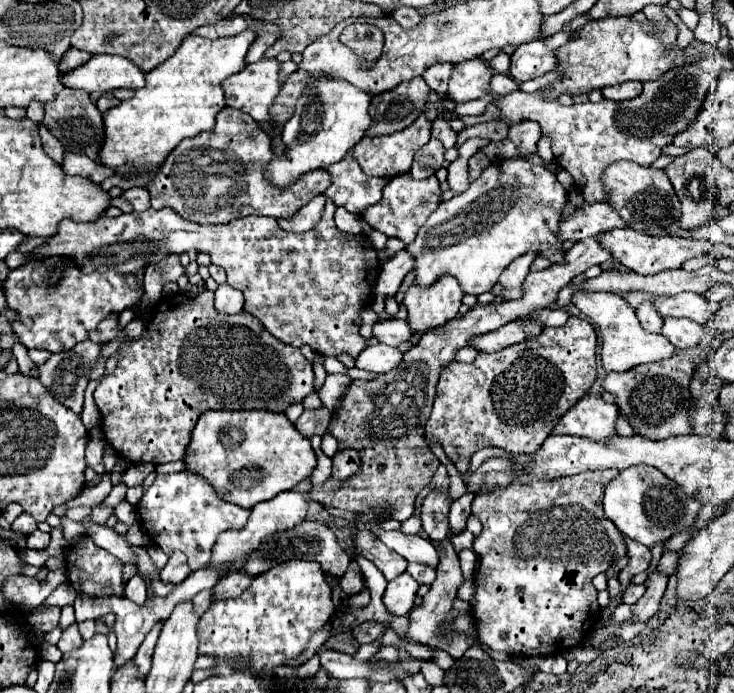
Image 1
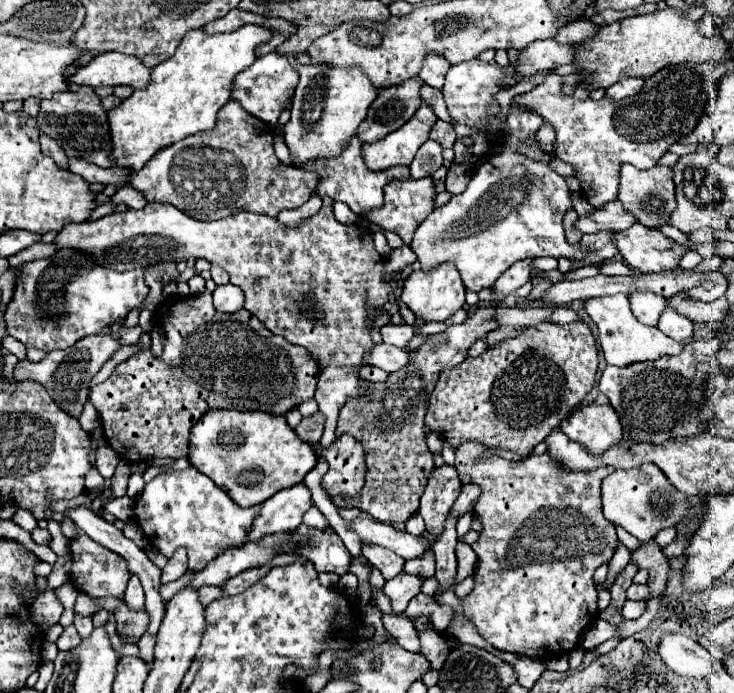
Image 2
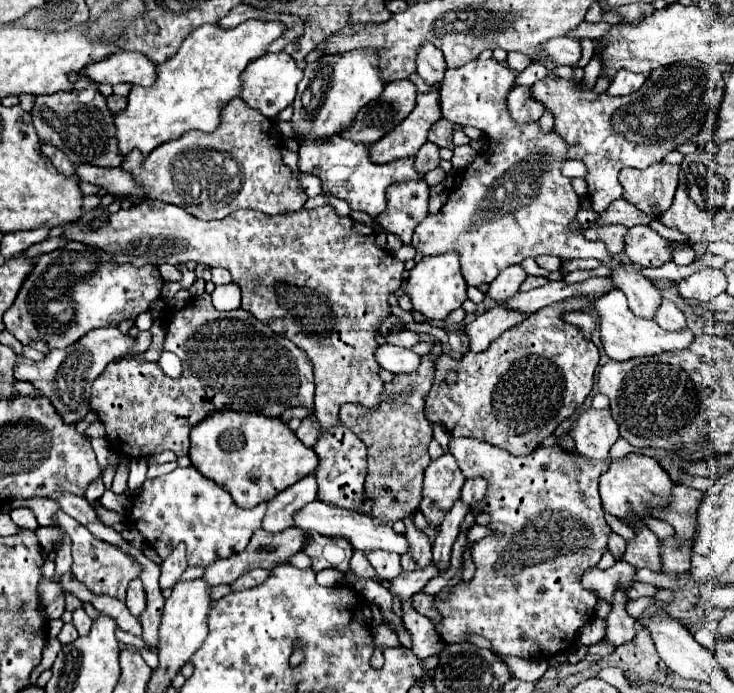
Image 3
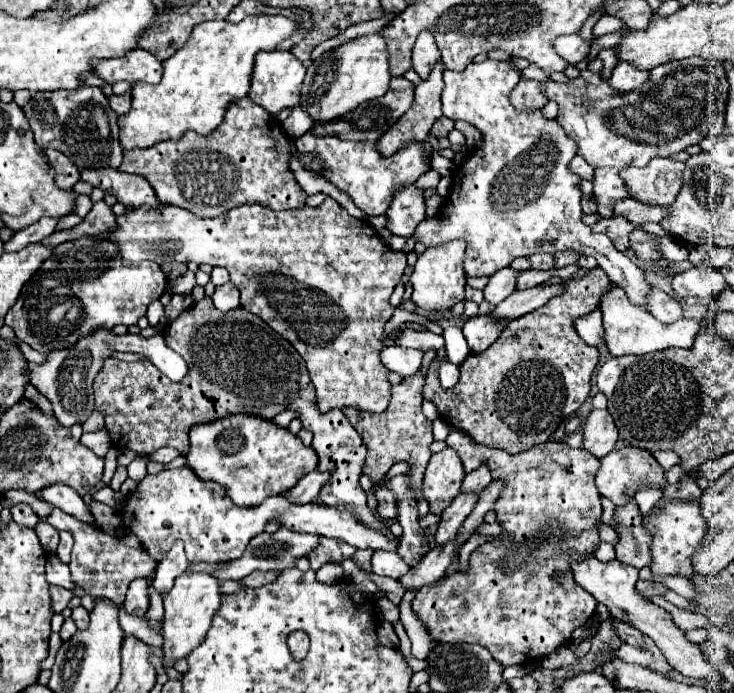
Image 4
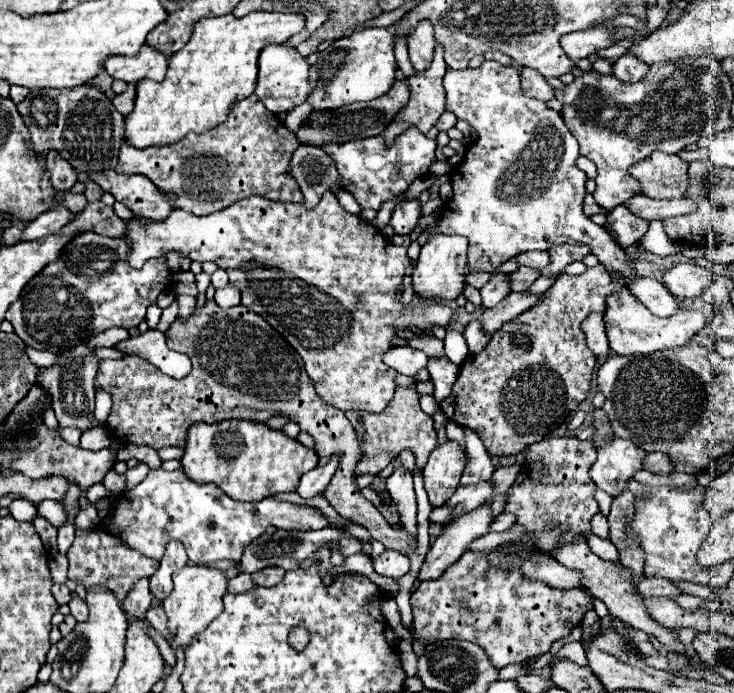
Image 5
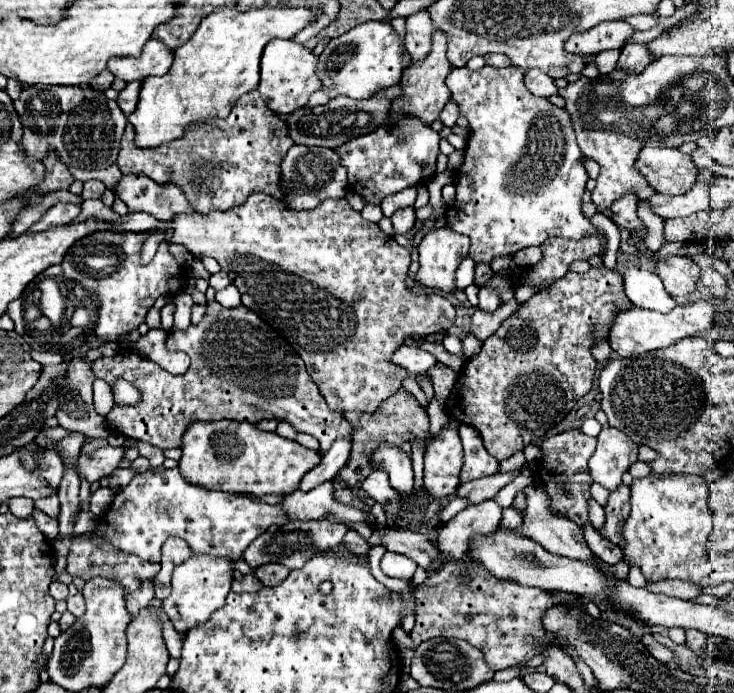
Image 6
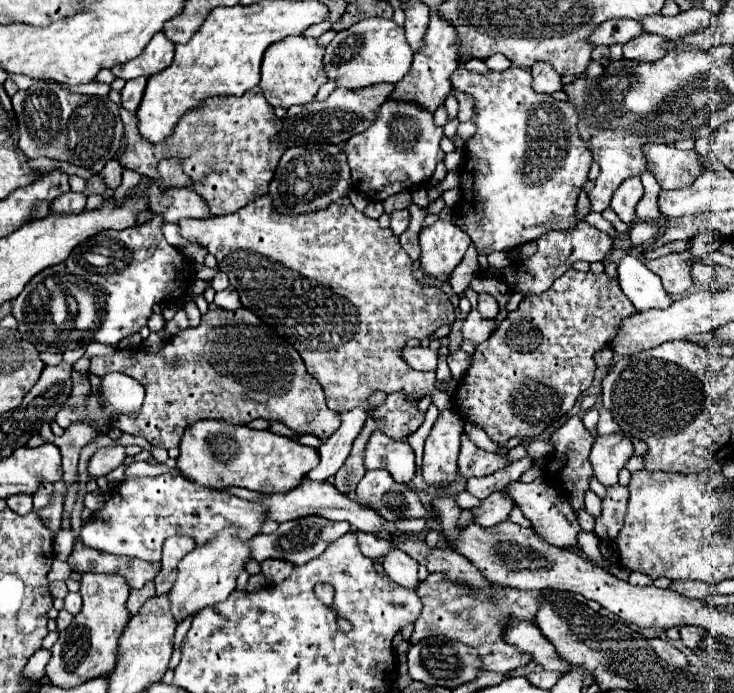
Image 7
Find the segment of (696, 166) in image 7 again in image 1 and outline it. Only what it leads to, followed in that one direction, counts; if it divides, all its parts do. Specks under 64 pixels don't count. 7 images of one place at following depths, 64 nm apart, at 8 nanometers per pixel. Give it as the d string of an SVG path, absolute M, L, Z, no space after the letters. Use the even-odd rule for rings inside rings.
M616 162L604 172L604 184L608 188L608 202L628 220L628 228L648 232L652 236L684 236L686 232L678 226L680 200L664 170L644 168L632 162Z

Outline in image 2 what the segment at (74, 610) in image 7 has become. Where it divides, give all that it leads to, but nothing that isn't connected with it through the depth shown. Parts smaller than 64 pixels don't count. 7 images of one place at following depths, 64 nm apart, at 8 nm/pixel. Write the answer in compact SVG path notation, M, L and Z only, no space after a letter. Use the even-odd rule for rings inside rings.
M76 614L74 616L74 626L76 626L76 630L78 630L78 634L82 636L82 638L86 638L86 636L90 636L90 632L92 632L92 618L88 618L88 616L80 616L80 614Z

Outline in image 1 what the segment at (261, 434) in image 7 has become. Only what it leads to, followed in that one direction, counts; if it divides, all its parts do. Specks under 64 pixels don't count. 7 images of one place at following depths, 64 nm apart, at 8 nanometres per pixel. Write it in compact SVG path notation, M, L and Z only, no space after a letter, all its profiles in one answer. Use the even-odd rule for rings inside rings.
M208 410L192 430L184 462L186 470L208 478L224 500L240 508L254 508L258 502L270 500L278 492L292 490L298 482L308 478L316 466L316 454L310 440L304 438L284 414Z

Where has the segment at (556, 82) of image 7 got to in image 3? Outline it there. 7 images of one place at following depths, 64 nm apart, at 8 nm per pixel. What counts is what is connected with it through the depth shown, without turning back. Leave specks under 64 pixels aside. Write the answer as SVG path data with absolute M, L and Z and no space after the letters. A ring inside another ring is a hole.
M514 86L510 92L508 110L512 112L512 118L516 118L516 122L528 122L538 120L542 116L544 104L532 96L530 86Z

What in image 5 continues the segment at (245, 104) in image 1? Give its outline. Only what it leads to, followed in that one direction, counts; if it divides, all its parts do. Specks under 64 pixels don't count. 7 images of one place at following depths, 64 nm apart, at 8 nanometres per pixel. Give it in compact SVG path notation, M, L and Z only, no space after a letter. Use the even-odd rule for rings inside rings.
M268 44L260 52L258 60L258 84L256 84L256 96L264 102L264 106L274 114L286 114L292 108L300 106L310 94L312 86L308 80L310 64L308 60L292 46L286 44Z

